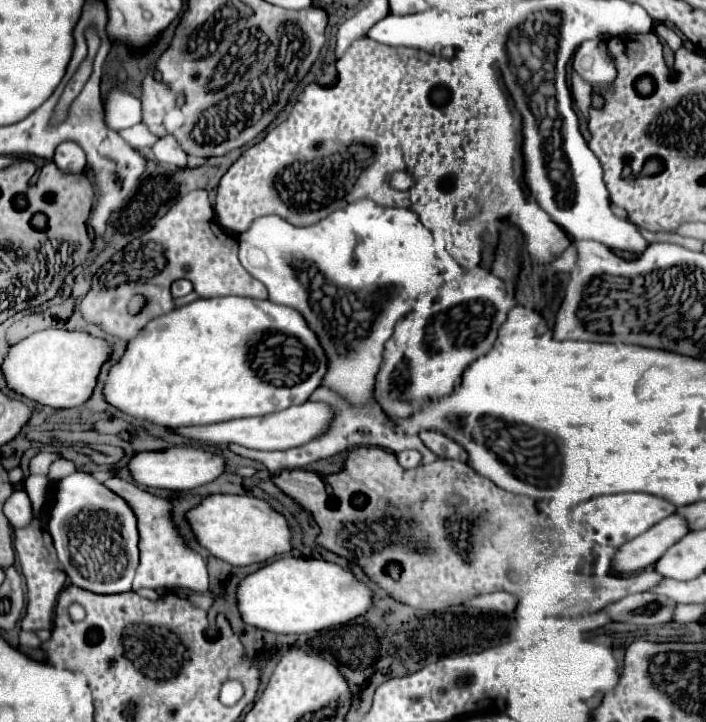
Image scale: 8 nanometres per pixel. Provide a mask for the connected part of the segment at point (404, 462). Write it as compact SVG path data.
M414 449L400 451L396 457L398 457L398 463L400 463L404 469L414 469L414 467L418 467L420 461L422 461L422 455L420 455L418 451L414 451Z

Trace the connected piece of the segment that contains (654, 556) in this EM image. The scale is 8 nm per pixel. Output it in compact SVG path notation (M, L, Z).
M672 513L670 517L650 527L640 537L622 545L612 559L612 569L616 573L642 571L650 563L656 563L666 553L666 549L680 541L686 533L688 533L686 519L680 517L678 513Z

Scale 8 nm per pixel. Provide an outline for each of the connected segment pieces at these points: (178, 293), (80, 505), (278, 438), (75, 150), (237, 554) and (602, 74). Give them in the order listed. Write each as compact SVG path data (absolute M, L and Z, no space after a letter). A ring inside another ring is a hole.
M180 279L180 281L174 281L174 283L172 283L172 295L174 295L174 297L184 297L184 295L188 295L192 289L194 289L194 287L192 287L192 283L190 283L188 279Z
M76 471L56 485L56 503L50 511L48 531L54 539L58 559L70 579L80 589L94 593L124 593L132 589L132 579L138 567L138 527L132 507L114 491L104 487L92 473Z
M306 401L298 407L290 407L278 413L270 413L266 417L250 417L250 419L234 419L234 421L224 421L224 423L214 423L214 425L202 425L202 427L180 427L176 429L180 435L198 439L204 443L212 445L230 445L238 443L250 449L264 449L264 451L274 451L274 449L292 449L300 447L304 443L310 443L318 437L322 437L328 429L330 423L334 421L336 411L324 401Z
M64 141L56 147L54 163L66 173L82 173L86 167L86 155L74 141Z
M210 495L188 511L188 521L200 541L214 557L230 565L264 563L276 555L292 551L292 531L282 513L264 499L252 495Z
M602 39L584 41L574 53L572 61L574 61L572 63L574 71L592 87L600 87L606 91L614 85L614 79L618 73L616 73L614 59L608 53L606 41Z

